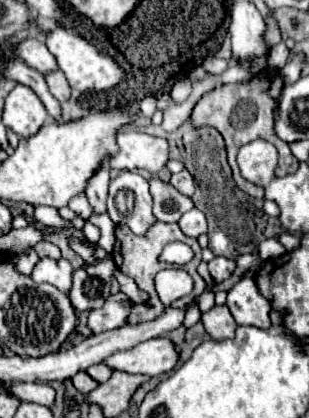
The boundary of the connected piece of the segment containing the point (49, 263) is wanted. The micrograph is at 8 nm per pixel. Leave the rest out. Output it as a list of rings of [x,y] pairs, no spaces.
[[[40,259],[40,263],[32,271],[32,279],[36,283],[50,283],[58,287],[62,293],[68,293],[72,287],[72,267],[66,259]]]

